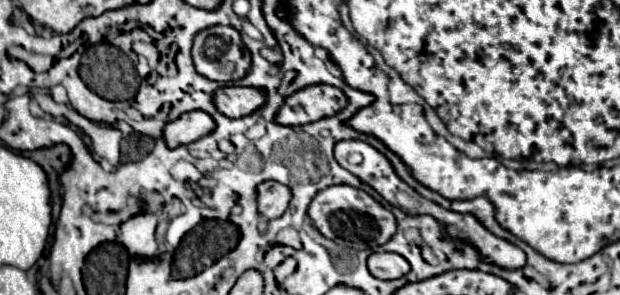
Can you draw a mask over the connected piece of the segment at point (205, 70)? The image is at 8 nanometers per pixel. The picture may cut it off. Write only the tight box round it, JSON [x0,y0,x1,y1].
[191,26,251,82]

